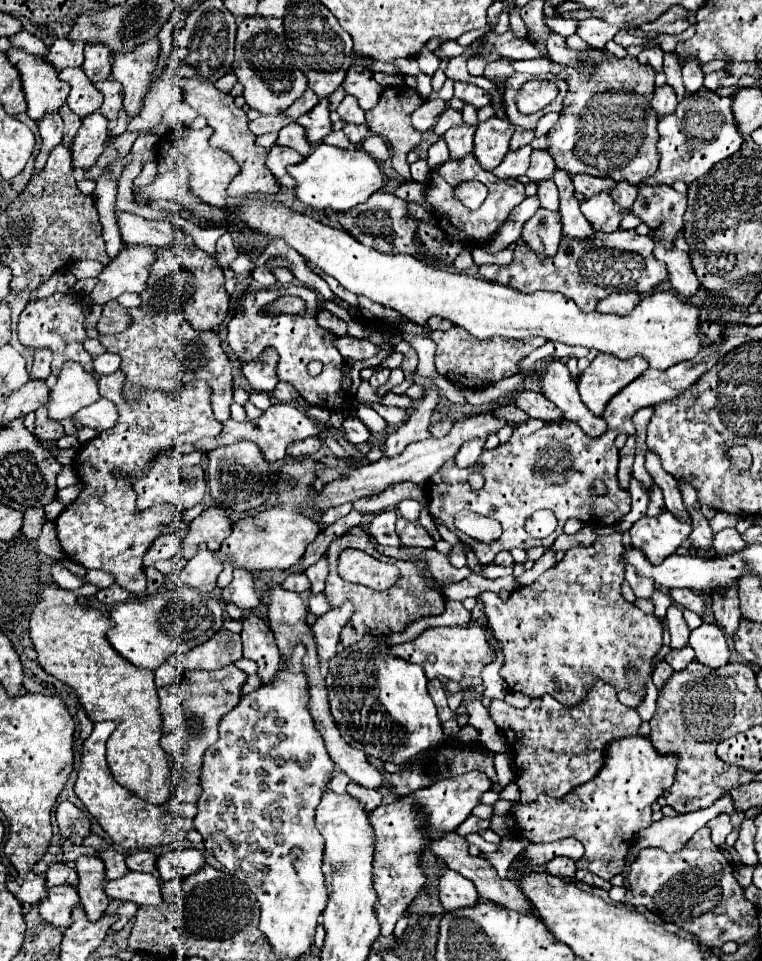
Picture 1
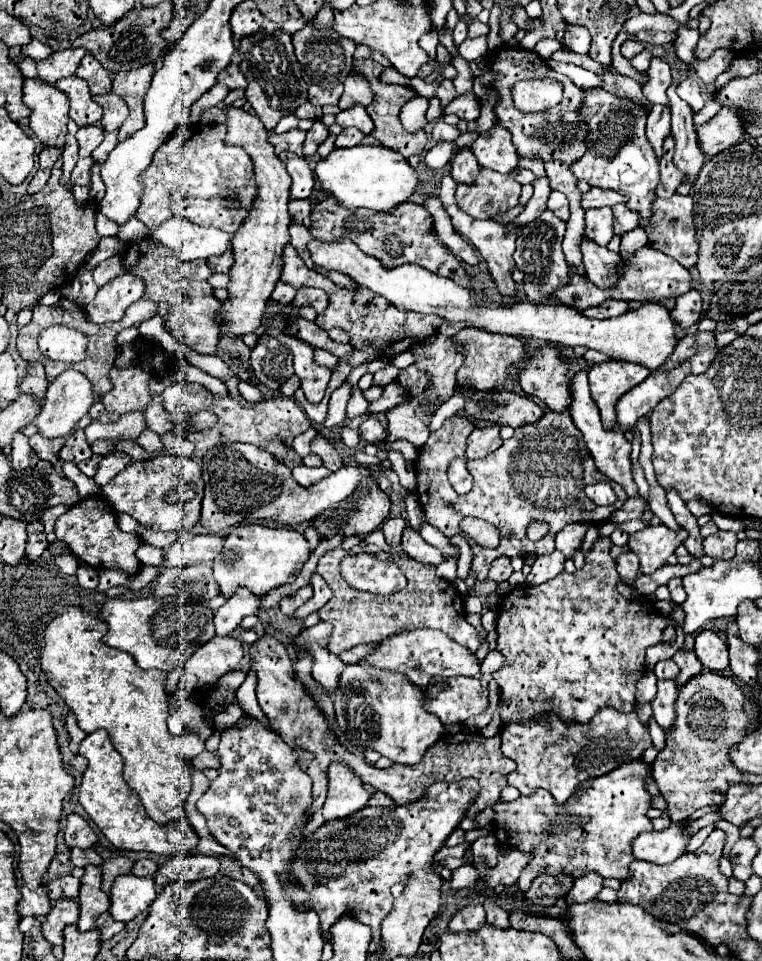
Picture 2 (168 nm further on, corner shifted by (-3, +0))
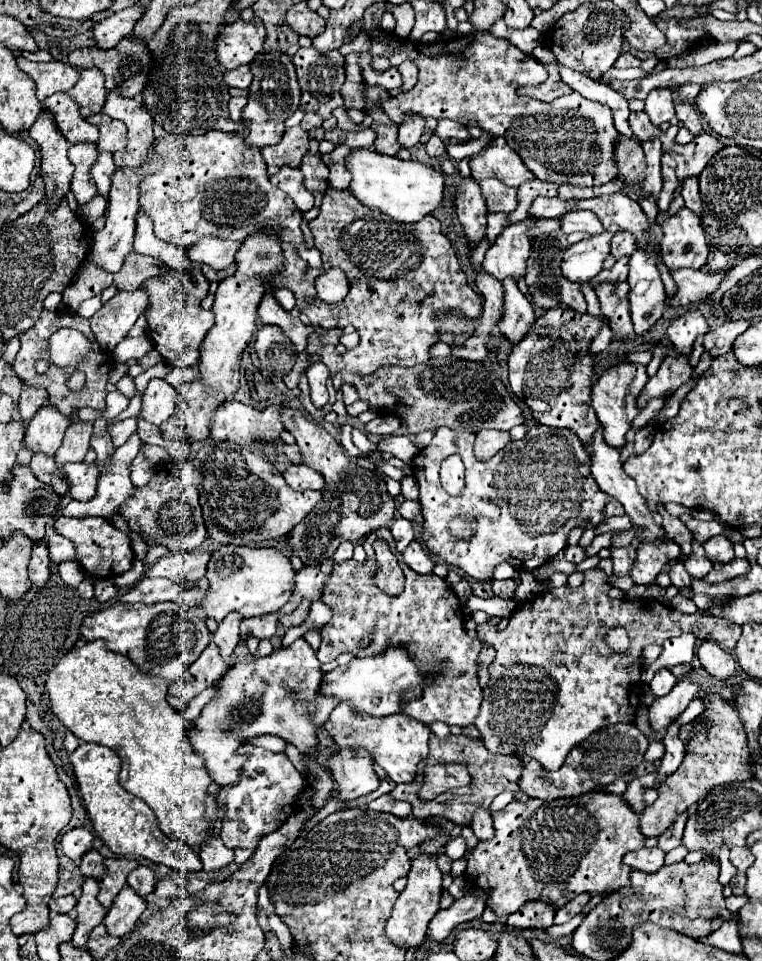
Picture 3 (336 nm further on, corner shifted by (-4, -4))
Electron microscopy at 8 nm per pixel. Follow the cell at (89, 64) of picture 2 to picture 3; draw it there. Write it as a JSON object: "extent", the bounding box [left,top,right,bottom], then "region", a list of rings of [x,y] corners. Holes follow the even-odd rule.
{"extent":[69,68,107,116],"region":[[[83,68],[77,84],[69,90],[69,96],[81,106],[83,116],[91,116],[103,110],[107,90],[103,86],[103,72],[99,68]]]}

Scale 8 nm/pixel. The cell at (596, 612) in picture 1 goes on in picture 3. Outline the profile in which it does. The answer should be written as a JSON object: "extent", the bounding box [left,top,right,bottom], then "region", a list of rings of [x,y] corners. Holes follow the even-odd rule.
{"extent":[475,568,741,770],"region":[[[591,568],[585,572],[585,580],[579,588],[571,588],[569,584],[561,586],[561,588],[551,588],[547,594],[541,594],[541,596],[535,596],[535,600],[527,600],[527,602],[521,602],[517,606],[517,610],[511,614],[509,618],[509,624],[505,630],[495,630],[491,628],[487,623],[477,625],[476,631],[481,643],[491,644],[495,650],[497,650],[497,656],[495,660],[489,664],[489,686],[483,690],[483,704],[481,704],[481,712],[479,712],[479,718],[475,720],[475,726],[479,728],[481,732],[481,740],[483,744],[487,746],[489,752],[495,752],[495,754],[527,754],[527,756],[533,756],[535,760],[539,760],[547,770],[555,770],[555,768],[561,768],[563,762],[565,762],[565,756],[575,748],[579,746],[585,738],[589,738],[589,734],[609,726],[609,724],[615,724],[615,722],[633,722],[635,718],[635,710],[639,706],[639,696],[641,696],[641,688],[643,688],[643,682],[641,682],[641,650],[647,646],[647,644],[663,644],[667,638],[671,636],[681,636],[683,632],[695,632],[699,640],[705,640],[705,638],[715,638],[717,644],[721,644],[721,648],[725,650],[731,650],[735,646],[735,642],[739,640],[741,636],[741,626],[737,624],[731,624],[729,620],[725,618],[717,618],[717,616],[711,616],[711,614],[705,614],[705,612],[695,612],[695,614],[681,614],[681,612],[675,612],[673,608],[657,602],[657,600],[651,600],[651,606],[645,606],[641,600],[611,600],[609,598],[609,590],[611,590],[611,584],[605,576],[603,570],[599,568]],[[613,628],[625,628],[627,634],[629,634],[629,640],[631,640],[631,646],[627,648],[627,652],[613,652],[607,642],[605,642],[605,636],[609,630]]]}

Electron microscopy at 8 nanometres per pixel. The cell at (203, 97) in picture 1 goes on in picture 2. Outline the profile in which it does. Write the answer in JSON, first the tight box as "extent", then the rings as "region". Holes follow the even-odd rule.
{"extent":[218,106,290,338],"region":[[[222,106],[228,114],[226,126],[226,144],[234,144],[244,148],[252,162],[254,162],[254,174],[258,182],[258,198],[254,200],[254,208],[250,210],[244,224],[238,228],[238,232],[232,236],[232,252],[234,252],[234,264],[228,272],[230,284],[228,284],[228,300],[222,302],[222,312],[218,312],[218,322],[226,326],[228,332],[222,332],[222,336],[230,338],[242,338],[244,334],[256,332],[262,326],[262,314],[270,300],[270,294],[280,280],[282,274],[282,250],[288,244],[288,226],[290,226],[290,214],[288,214],[288,202],[290,202],[290,176],[282,164],[282,160],[274,154],[272,144],[268,142],[268,132],[264,130],[262,122],[254,116],[244,112],[242,108],[234,106]]]}

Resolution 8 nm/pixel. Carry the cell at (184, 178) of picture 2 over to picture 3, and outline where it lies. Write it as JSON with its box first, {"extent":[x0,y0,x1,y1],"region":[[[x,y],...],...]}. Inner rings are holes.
{"extent":[141,130,321,270],"region":[[[209,130],[201,136],[167,134],[155,150],[165,158],[165,166],[145,178],[141,208],[153,220],[157,238],[185,250],[203,236],[241,242],[253,232],[277,224],[283,230],[281,240],[293,244],[311,268],[321,270],[321,252],[307,248],[299,228],[303,214],[283,190],[271,184],[259,148],[247,146],[239,134]]]}

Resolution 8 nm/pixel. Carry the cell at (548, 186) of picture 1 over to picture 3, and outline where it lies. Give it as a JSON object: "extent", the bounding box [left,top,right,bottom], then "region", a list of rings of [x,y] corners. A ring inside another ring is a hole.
{"extent":[559,210,603,234],"region":[[[571,210],[559,218],[561,230],[565,234],[571,232],[587,232],[587,234],[599,234],[603,226],[599,224],[599,218],[589,210]]]}

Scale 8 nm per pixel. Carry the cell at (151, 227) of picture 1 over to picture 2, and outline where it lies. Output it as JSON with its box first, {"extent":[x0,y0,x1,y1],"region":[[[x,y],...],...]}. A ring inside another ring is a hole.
{"extent":[150,218,230,260],"region":[[[170,218],[152,230],[150,236],[168,246],[182,260],[218,256],[230,248],[230,234],[218,228],[196,226],[186,218]]]}

